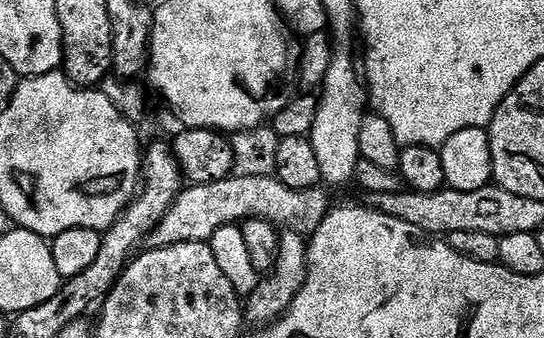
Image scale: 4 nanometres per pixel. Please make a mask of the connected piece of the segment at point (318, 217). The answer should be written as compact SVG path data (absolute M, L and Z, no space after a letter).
M231 174L222 181L194 183L181 190L166 217L162 217L162 221L158 221L155 229L148 234L146 243L149 248L208 243L218 229L239 225L246 219L261 219L278 229L310 237L334 206L324 190L323 186L290 189L273 176L238 177Z

